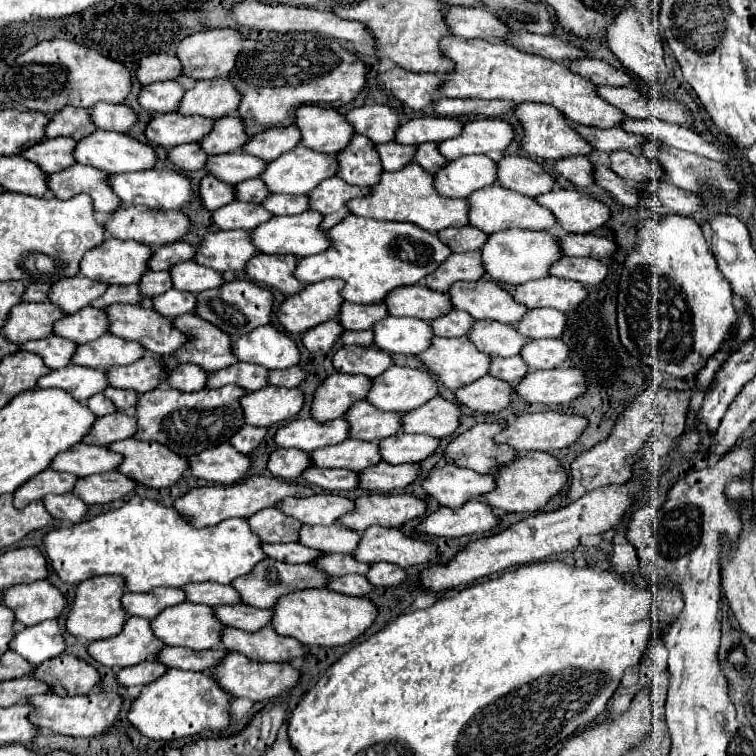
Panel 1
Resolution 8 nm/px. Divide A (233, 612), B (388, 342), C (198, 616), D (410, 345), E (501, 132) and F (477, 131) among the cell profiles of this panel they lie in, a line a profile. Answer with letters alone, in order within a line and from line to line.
A
B D
C
E F

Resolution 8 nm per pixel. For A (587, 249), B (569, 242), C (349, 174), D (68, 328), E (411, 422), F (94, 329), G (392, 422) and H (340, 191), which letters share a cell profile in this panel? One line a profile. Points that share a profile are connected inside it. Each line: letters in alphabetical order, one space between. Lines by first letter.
A B
C
D F
E
G
H

